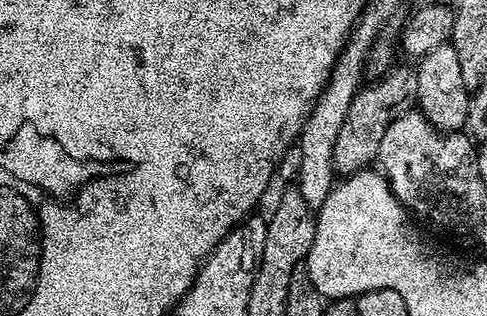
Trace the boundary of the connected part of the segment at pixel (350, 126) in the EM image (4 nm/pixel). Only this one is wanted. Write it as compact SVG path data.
M392 68L382 77L372 80L366 87L360 88L359 94L353 99L349 111L345 115L345 123L341 127L341 135L337 135L337 143L333 151L335 171L339 175L359 173L362 169L376 164L381 151L381 138L385 131L402 113L412 112L419 100L417 87L418 72L414 68Z

